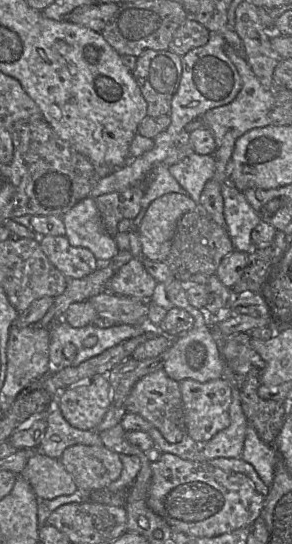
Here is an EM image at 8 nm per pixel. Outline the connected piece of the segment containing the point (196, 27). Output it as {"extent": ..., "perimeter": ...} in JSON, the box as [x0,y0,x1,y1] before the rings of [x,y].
{"extent":[168,17,209,57],"perimeter":[[[188,17],[173,34],[168,51],[183,57],[189,51],[206,45],[209,35],[203,25]]]}

